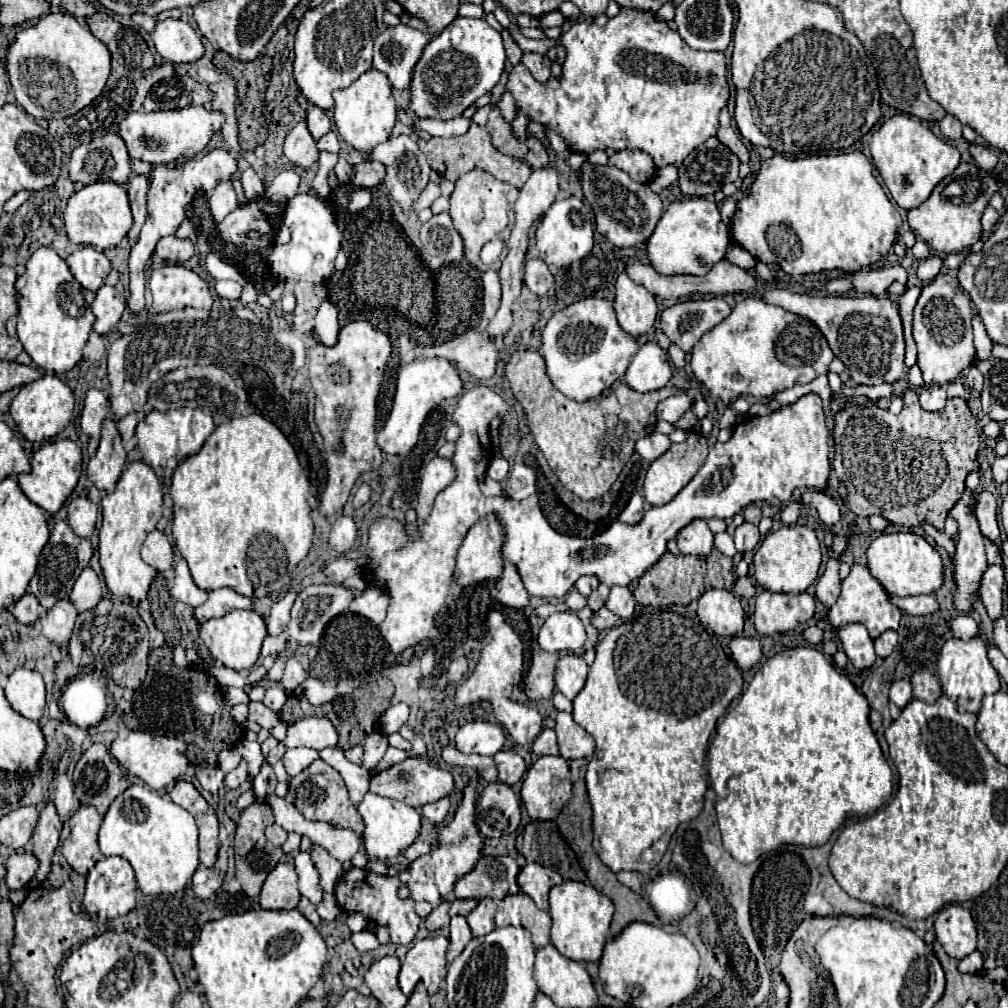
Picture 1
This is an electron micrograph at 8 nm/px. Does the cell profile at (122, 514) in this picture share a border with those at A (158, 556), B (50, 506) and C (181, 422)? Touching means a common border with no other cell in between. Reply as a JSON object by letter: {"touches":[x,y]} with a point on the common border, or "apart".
{"A":{"touches":[142,557]},"B":"apart","C":{"touches":[159,481]}}

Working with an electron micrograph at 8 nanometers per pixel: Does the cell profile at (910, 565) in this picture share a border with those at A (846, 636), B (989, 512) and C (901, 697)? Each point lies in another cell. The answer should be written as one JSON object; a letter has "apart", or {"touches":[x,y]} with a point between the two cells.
{"A":"apart","B":"apart","C":"apart"}

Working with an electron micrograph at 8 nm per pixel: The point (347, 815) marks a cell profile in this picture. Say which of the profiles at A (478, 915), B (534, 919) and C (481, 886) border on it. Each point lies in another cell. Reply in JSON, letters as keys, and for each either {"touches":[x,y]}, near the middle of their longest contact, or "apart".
{"A":"apart","B":"apart","C":"apart"}

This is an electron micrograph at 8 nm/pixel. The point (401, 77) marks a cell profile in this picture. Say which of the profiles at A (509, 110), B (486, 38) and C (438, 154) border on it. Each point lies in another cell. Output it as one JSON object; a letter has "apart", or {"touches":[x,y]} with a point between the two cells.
{"A":"apart","B":{"touches":[415,64]},"C":"apart"}

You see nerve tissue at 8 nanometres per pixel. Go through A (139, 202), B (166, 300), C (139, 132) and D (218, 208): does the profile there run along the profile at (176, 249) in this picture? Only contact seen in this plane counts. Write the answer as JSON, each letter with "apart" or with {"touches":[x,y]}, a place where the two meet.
{"A":"apart","B":{"touches":[170,263]},"C":"apart","D":"apart"}

